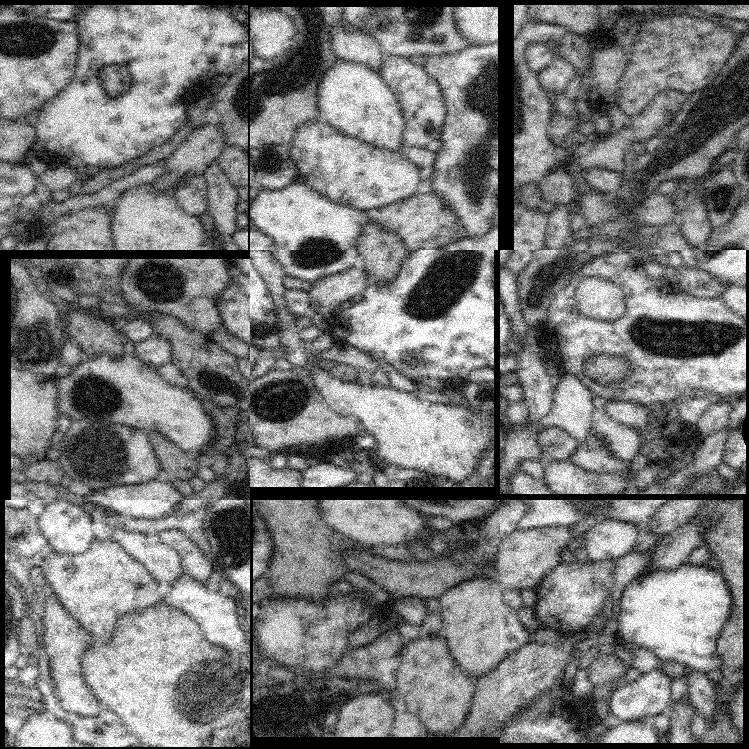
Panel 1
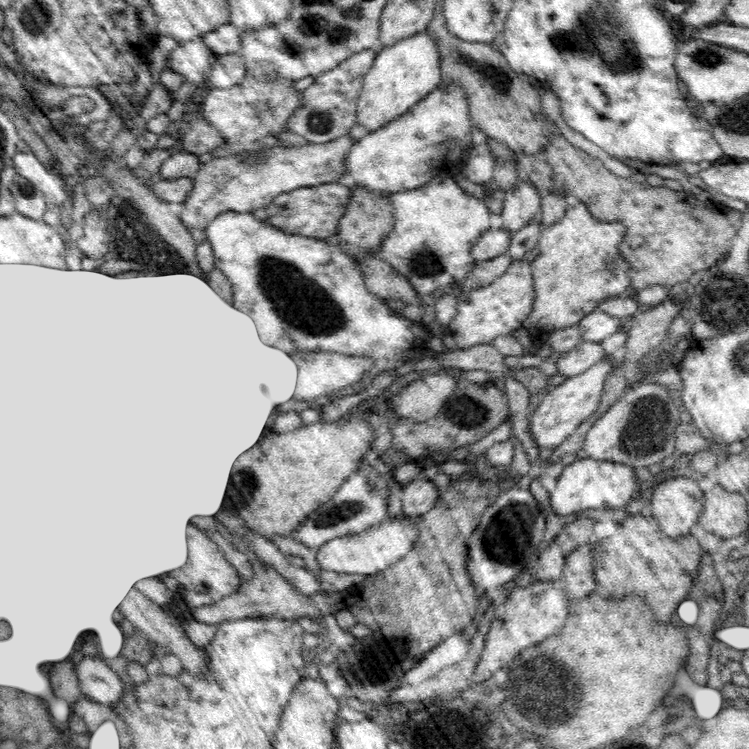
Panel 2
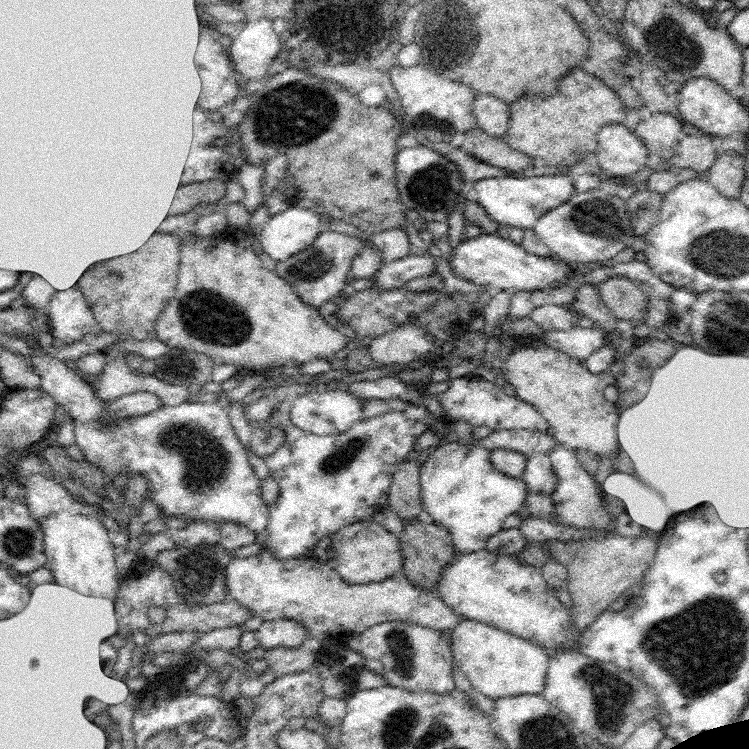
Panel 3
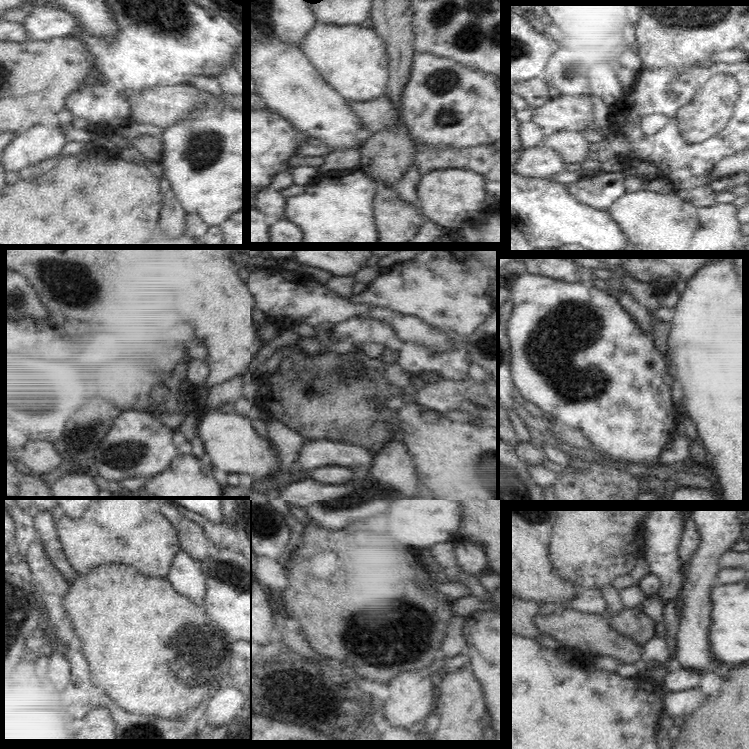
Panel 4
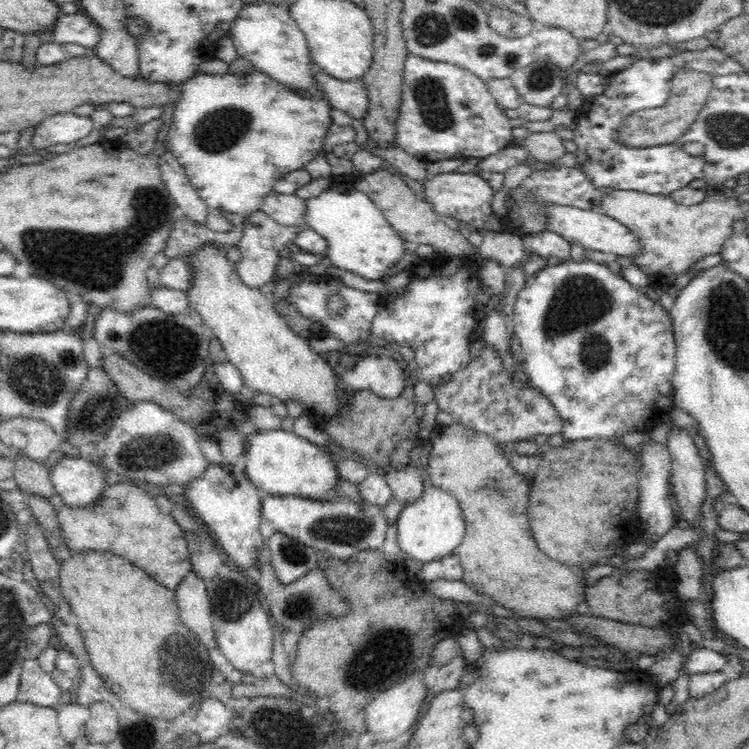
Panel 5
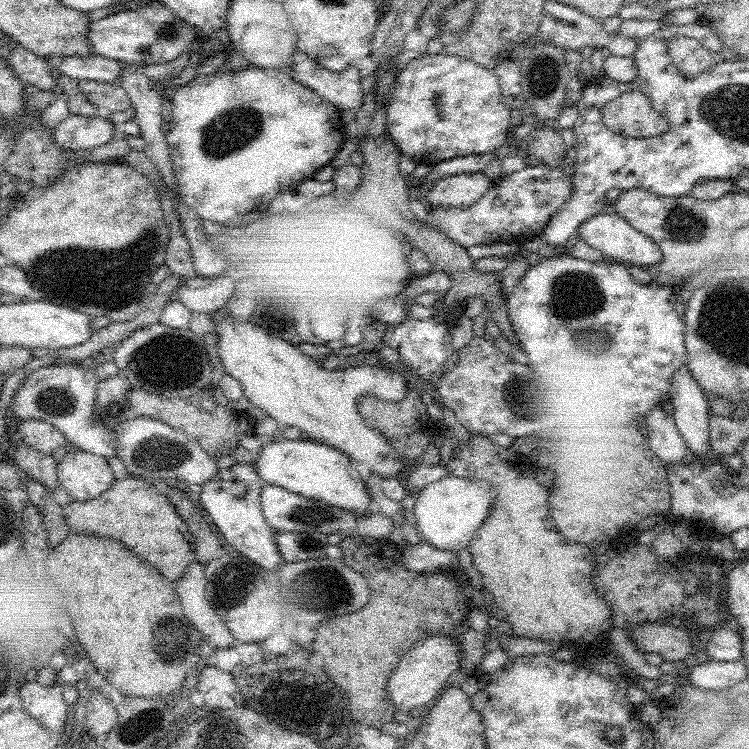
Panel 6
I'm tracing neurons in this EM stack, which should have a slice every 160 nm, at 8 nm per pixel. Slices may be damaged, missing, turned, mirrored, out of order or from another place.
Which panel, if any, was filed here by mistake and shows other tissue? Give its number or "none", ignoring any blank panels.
none

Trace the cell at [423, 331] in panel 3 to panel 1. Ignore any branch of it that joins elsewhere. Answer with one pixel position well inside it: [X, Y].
[447, 441]

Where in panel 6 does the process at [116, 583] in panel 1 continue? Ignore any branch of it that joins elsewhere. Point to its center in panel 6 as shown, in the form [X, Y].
[132, 512]

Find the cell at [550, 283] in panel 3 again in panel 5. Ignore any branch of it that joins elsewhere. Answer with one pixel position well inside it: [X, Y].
[275, 462]

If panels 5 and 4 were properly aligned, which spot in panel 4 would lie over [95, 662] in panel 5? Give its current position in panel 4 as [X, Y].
[95, 663]

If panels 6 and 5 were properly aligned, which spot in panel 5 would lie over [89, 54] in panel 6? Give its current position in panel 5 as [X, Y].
[87, 44]

